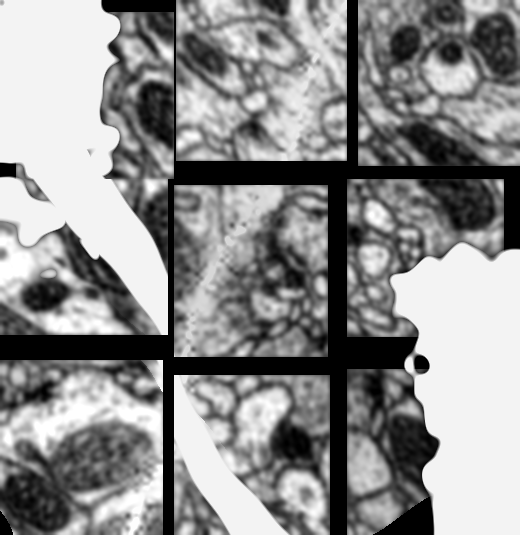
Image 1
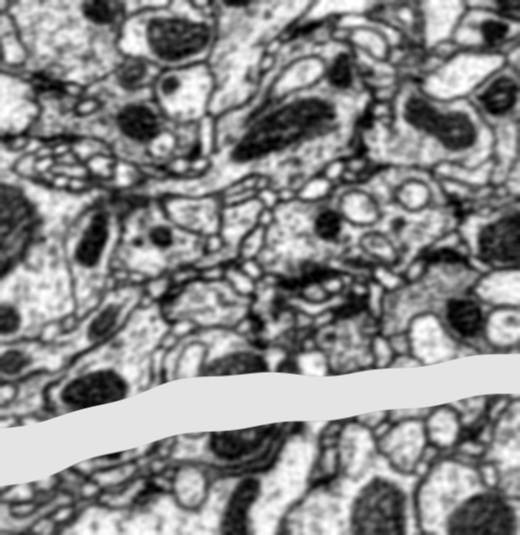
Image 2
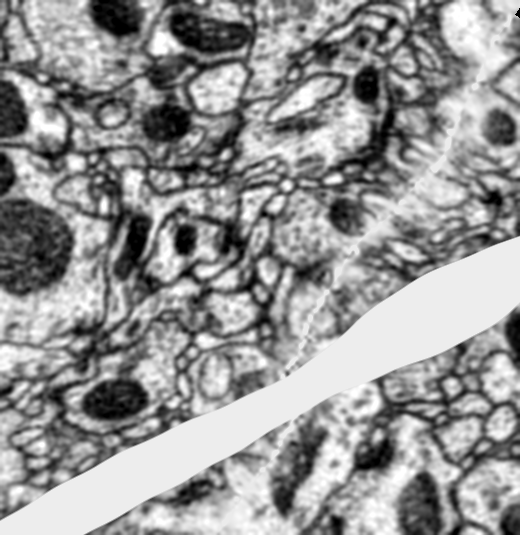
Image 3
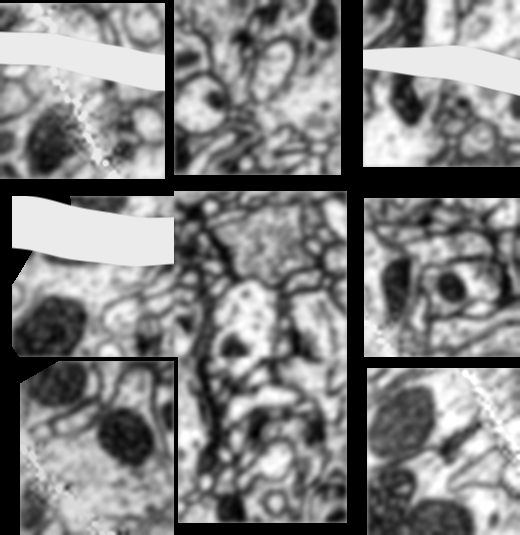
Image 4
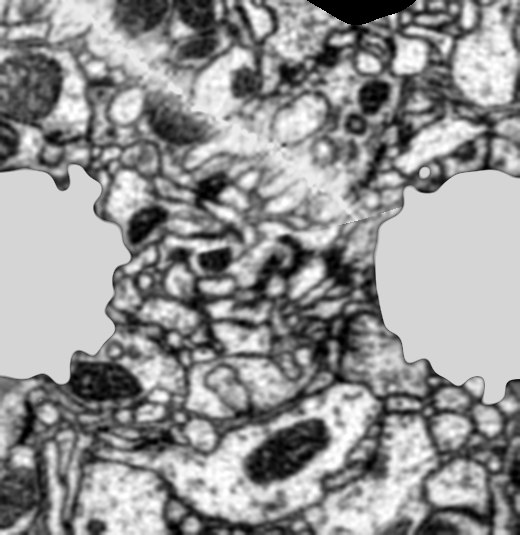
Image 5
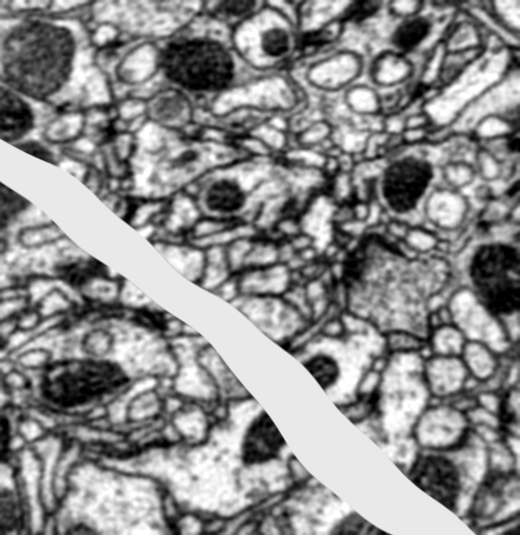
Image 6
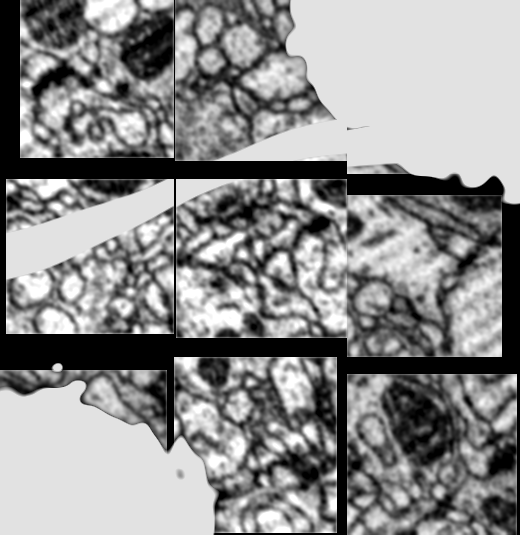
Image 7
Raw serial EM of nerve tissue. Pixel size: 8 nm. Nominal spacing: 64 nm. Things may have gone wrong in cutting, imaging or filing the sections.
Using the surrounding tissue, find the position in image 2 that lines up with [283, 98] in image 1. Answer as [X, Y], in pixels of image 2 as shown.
[141, 258]

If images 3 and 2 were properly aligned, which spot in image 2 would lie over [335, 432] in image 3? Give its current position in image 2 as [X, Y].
[292, 453]

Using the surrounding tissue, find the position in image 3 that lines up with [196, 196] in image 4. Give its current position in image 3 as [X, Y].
[326, 235]

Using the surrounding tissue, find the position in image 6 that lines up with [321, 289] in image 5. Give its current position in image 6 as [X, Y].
[332, 224]

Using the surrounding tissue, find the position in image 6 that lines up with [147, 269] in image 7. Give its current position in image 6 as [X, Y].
[339, 163]

